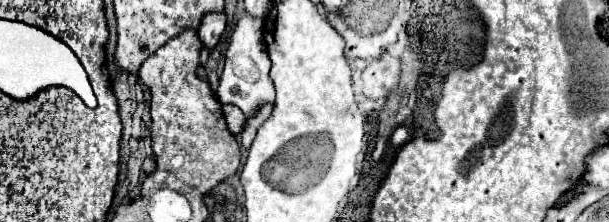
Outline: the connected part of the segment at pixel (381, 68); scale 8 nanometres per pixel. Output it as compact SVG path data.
M382 54L378 60L370 60L366 70L362 72L364 82L364 96L370 100L384 100L398 88L400 80L400 60Z

